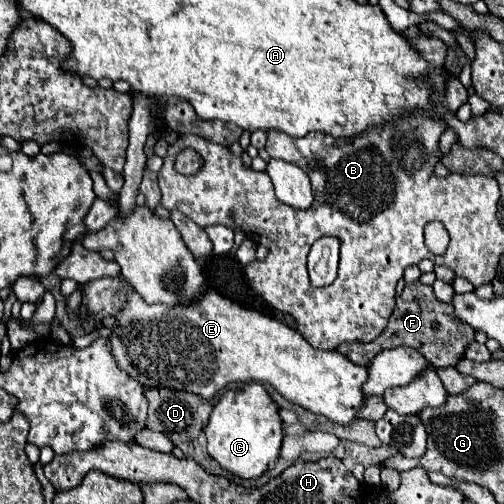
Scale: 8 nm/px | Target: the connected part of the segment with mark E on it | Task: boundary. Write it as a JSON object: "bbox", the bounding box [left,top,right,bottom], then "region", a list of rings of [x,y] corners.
{"bbox":[108,288,368,424],"region":[[[208,288],[208,292],[202,292],[202,296],[194,304],[178,304],[172,308],[146,304],[136,290],[128,290],[128,302],[120,308],[120,312],[116,312],[114,318],[116,326],[112,328],[112,334],[108,338],[112,346],[112,356],[128,376],[132,376],[146,388],[184,390],[210,400],[230,382],[268,382],[288,402],[314,414],[322,414],[336,424],[352,422],[364,400],[364,394],[360,390],[364,380],[368,378],[364,366],[352,364],[336,350],[312,348],[306,340],[302,340],[296,330],[262,312],[242,308],[236,302],[220,296],[212,288]]]}

